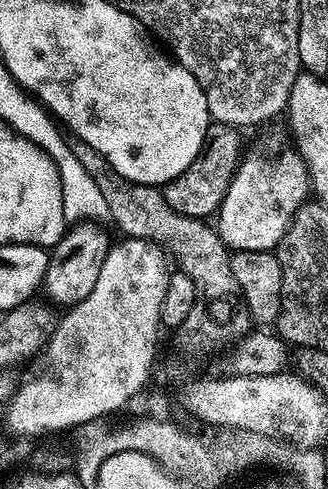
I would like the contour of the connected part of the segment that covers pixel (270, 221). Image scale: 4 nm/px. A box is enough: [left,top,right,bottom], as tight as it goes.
[216,131,311,252]

